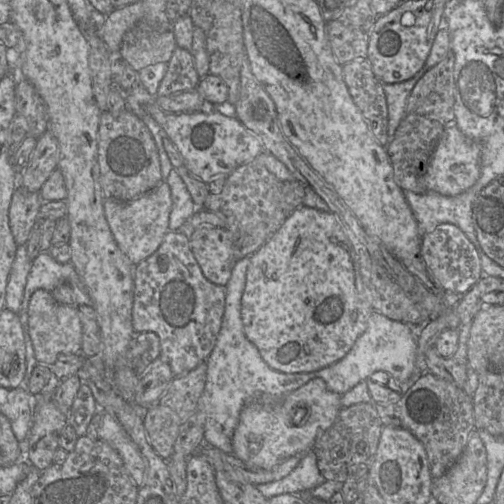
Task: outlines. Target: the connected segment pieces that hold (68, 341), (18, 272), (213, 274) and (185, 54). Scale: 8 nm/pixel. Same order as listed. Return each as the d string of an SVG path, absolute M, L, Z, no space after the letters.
M44 289L32 294L28 306L29 334L38 364L50 366L62 355L81 353L82 325L77 308L56 302L51 292Z
M26 245L16 247L6 286L5 308L19 314L23 301L27 277L32 267L32 260L28 257Z
M202 226L192 231L189 246L205 278L225 287L234 264L232 234L225 228Z
M176 47L167 64L166 74L157 91L158 97L192 90L198 86L201 78L197 74L190 50Z

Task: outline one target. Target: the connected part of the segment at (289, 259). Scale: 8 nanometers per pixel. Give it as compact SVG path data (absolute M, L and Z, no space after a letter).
M300 206L249 258L241 298L243 329L274 370L304 373L332 365L350 351L372 312L359 257L330 211Z

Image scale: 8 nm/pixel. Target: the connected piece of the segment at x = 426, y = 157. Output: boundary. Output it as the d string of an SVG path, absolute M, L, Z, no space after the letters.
M407 114L401 120L386 150L393 168L394 181L403 191L427 192L423 184L423 175L444 128L445 125L441 122L417 114Z

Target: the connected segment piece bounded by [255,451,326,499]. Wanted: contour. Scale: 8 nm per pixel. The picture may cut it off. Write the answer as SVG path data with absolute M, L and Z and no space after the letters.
M308 451L286 477L255 486L266 499L270 499L281 494L310 492L325 481L319 472L314 451Z

